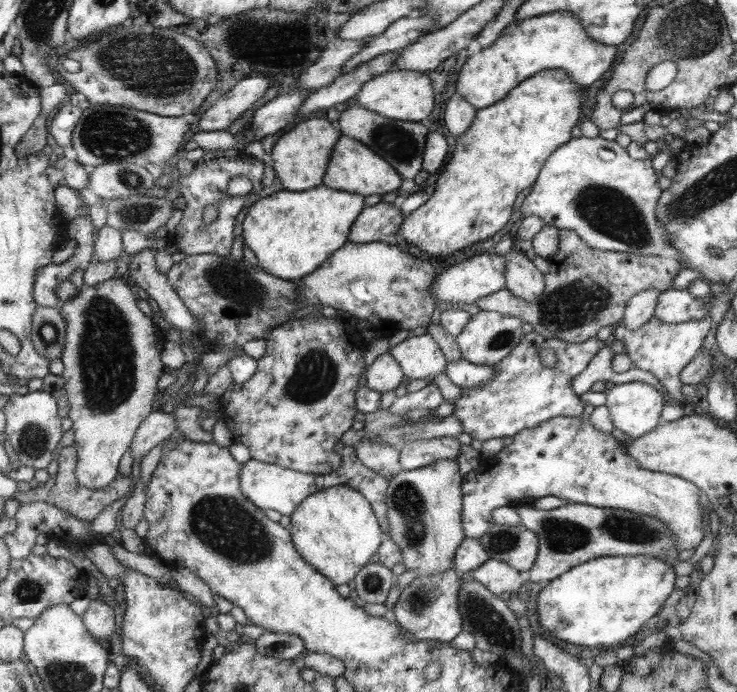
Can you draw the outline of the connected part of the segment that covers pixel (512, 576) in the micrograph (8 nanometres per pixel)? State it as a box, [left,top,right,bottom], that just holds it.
[469,558,522,596]

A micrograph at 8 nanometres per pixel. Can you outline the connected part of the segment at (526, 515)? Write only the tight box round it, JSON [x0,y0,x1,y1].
[516,503,694,587]

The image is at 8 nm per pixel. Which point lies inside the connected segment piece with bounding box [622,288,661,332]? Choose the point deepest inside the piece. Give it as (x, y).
(641, 308)

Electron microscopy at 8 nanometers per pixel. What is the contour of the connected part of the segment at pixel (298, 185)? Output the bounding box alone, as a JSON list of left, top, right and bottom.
[267,117,340,192]

